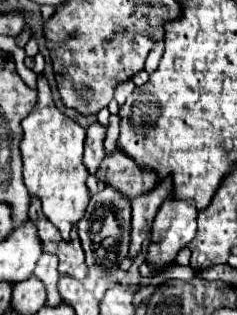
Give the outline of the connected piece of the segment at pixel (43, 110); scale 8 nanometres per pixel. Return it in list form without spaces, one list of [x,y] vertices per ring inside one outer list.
[[[45,75],[37,77],[37,93],[39,97],[35,111],[31,111],[21,123],[25,131],[21,141],[23,179],[29,195],[37,195],[41,199],[45,217],[61,231],[63,239],[69,241],[71,225],[75,225],[83,217],[89,203],[89,169],[83,163],[85,129],[75,119],[67,117],[57,109]]]

